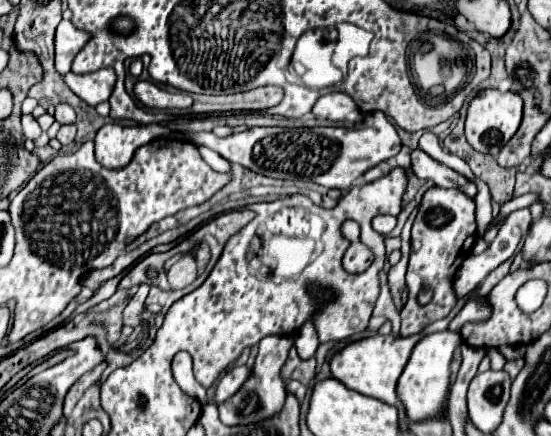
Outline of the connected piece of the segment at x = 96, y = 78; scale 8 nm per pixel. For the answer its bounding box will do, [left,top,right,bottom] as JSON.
[64,68,116,104]

